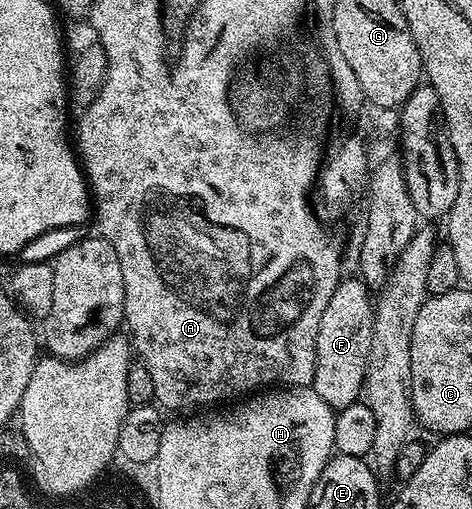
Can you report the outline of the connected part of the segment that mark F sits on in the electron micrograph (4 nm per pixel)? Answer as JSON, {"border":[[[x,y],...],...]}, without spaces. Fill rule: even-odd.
{"border":[[[344,276],[334,288],[334,296],[326,303],[326,312],[318,320],[316,367],[310,389],[318,392],[334,412],[361,401],[364,376],[368,372],[368,353],[372,339],[374,298],[370,287],[359,277]]]}

